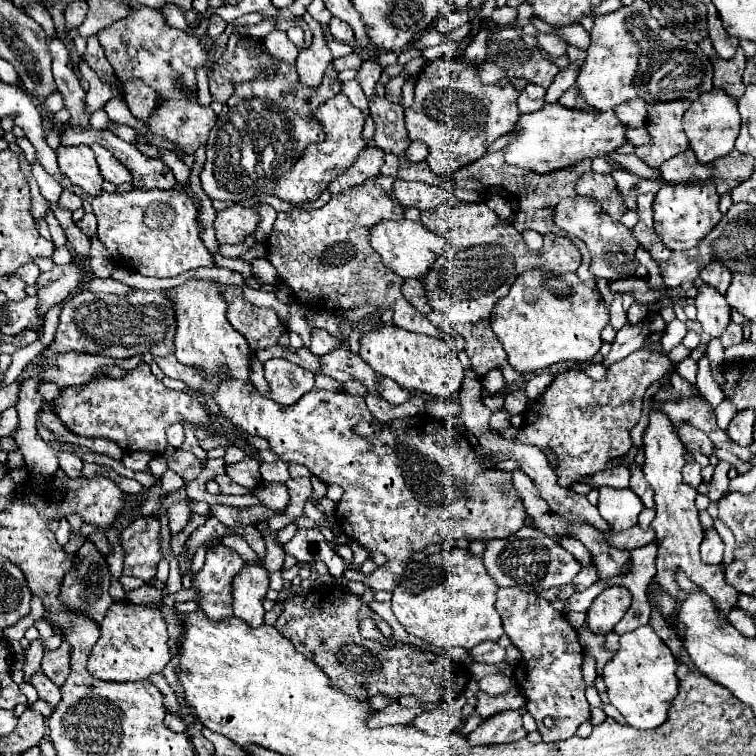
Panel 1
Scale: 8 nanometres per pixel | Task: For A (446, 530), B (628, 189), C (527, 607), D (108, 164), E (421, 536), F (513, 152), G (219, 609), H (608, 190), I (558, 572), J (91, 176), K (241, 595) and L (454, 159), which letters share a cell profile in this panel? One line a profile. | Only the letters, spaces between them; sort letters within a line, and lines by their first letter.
A E
B
C
D
F
G
H
I
J
K
L

